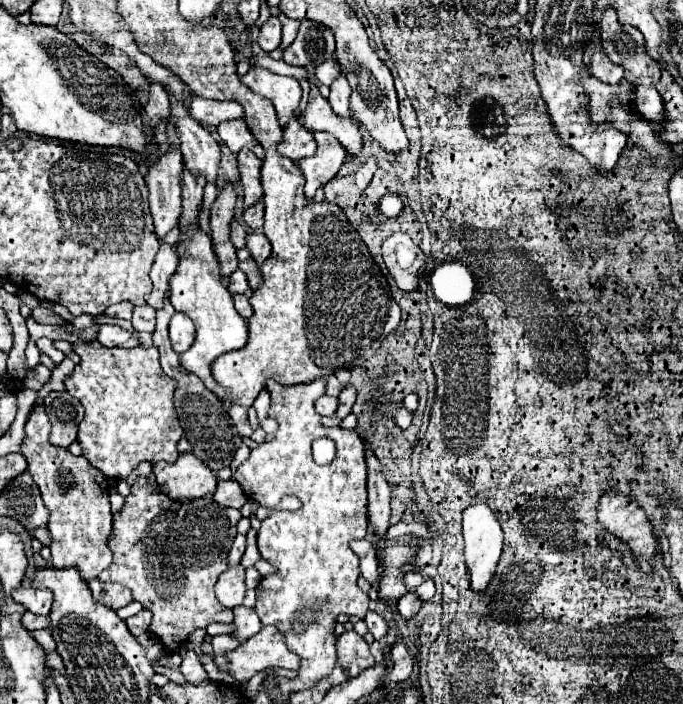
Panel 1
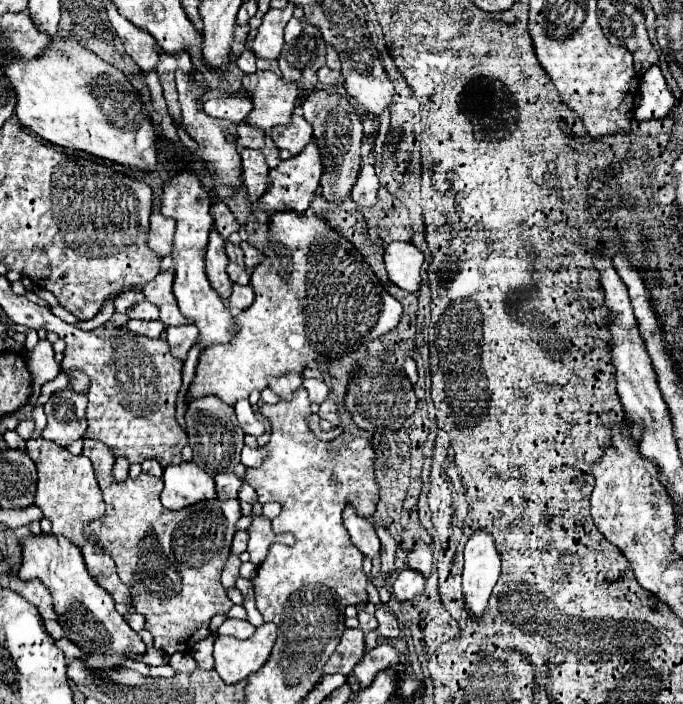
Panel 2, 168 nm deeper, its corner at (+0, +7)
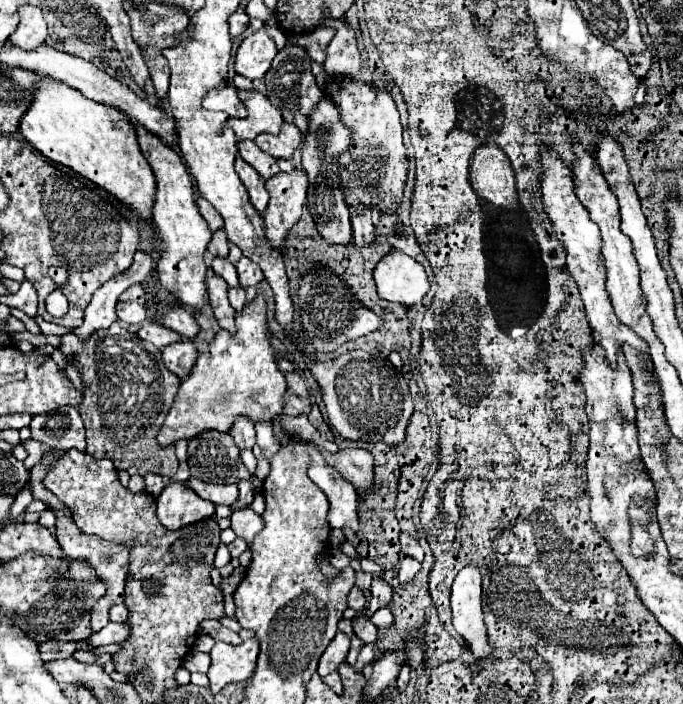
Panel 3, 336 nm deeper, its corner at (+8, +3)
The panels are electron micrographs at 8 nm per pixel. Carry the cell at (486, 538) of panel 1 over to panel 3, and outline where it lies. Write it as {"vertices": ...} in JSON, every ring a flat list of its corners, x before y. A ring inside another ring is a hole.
{"vertices":[[467,564,453,582,451,608,453,626,465,638,467,646,477,658,485,658,491,652,481,610,481,582,483,576,475,564]]}

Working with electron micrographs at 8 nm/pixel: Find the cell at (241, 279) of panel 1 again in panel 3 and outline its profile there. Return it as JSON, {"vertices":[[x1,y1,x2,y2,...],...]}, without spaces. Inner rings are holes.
{"vertices":[[215,258,213,264,211,264,211,268,213,268,215,274,219,274,229,286,239,286,237,270,235,270,235,266,233,266,229,260,225,260,225,258]]}

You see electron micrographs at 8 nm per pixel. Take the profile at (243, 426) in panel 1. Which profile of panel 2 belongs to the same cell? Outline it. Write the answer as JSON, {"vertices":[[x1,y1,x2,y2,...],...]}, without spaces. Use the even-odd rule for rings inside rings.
{"vertices":[[239,400,235,404,235,414,239,420,239,426,243,428,245,434,253,434,253,436,261,436,265,432,265,424,261,420,257,420,249,400]]}

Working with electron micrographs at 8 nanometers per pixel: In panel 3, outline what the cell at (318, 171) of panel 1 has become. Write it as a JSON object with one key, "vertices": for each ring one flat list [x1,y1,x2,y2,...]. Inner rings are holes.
{"vertices":[[301,168,291,172,279,172,265,182,271,198,263,214,265,236,275,246,281,248,285,232,301,218,301,210,307,198,307,176]]}

